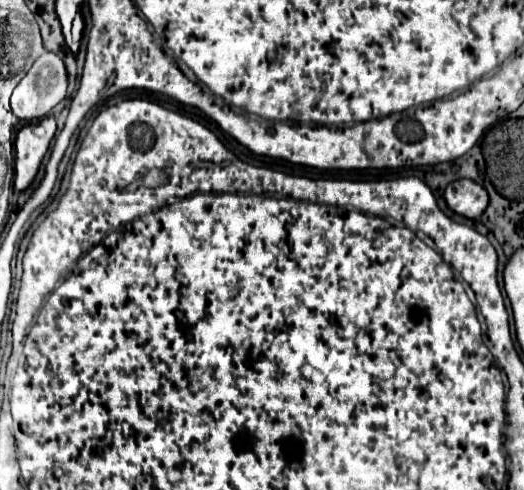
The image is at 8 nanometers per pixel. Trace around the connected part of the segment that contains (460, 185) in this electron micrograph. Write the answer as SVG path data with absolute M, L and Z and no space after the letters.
M455 180L447 186L445 200L453 212L465 218L479 218L489 204L489 194L473 180Z

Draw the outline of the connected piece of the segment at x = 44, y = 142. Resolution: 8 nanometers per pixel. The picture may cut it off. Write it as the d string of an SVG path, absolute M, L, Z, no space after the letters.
M53 114L25 124L17 136L15 136L15 176L13 176L13 186L15 190L25 190L37 170L39 164L51 144L51 138L55 136L57 130L57 118Z

